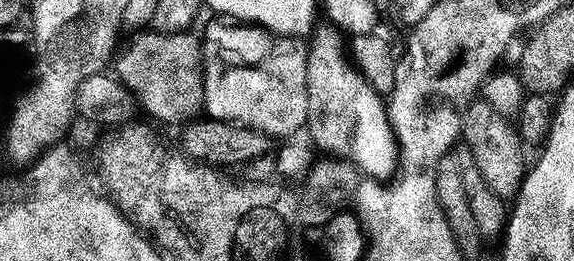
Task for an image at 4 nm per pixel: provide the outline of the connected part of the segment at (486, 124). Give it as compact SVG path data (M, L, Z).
M482 101L470 103L467 106L467 115L463 119L461 139L473 153L473 161L477 161L477 169L481 169L481 177L485 177L485 185L489 185L489 189L493 189L493 193L497 193L500 197L514 196L518 192L520 184L523 183L525 174L525 163L523 167L525 144L520 139L519 132L515 130L512 120L506 115L497 113L497 109L493 109L493 105Z

